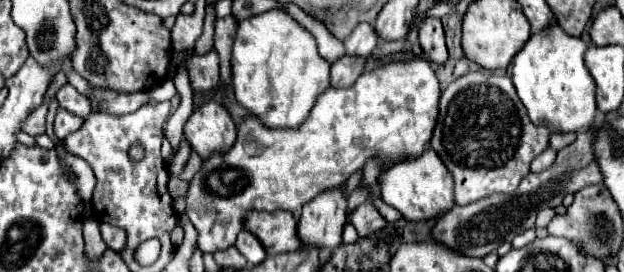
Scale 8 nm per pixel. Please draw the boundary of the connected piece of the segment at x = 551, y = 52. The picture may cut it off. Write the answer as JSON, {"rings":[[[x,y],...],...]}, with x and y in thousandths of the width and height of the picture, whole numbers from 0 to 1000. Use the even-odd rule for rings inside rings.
{"rings":[[[893,85],[873,121],[851,121],[838,180],[822,210],[822,313],[848,438],[857,460],[877,460],[893,489],[921,489],[941,474],[954,445],[954,313],[934,232],[941,165],[909,129]]]}

